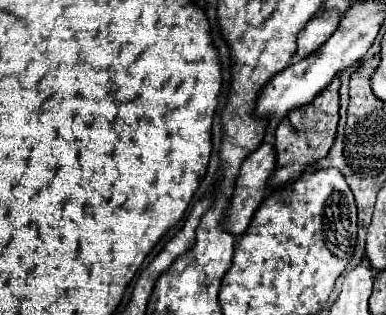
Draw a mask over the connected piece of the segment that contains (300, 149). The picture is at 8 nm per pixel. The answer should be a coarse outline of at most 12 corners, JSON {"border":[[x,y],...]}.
{"border":[[339,78],[275,128],[271,184],[295,182],[327,156]]}

